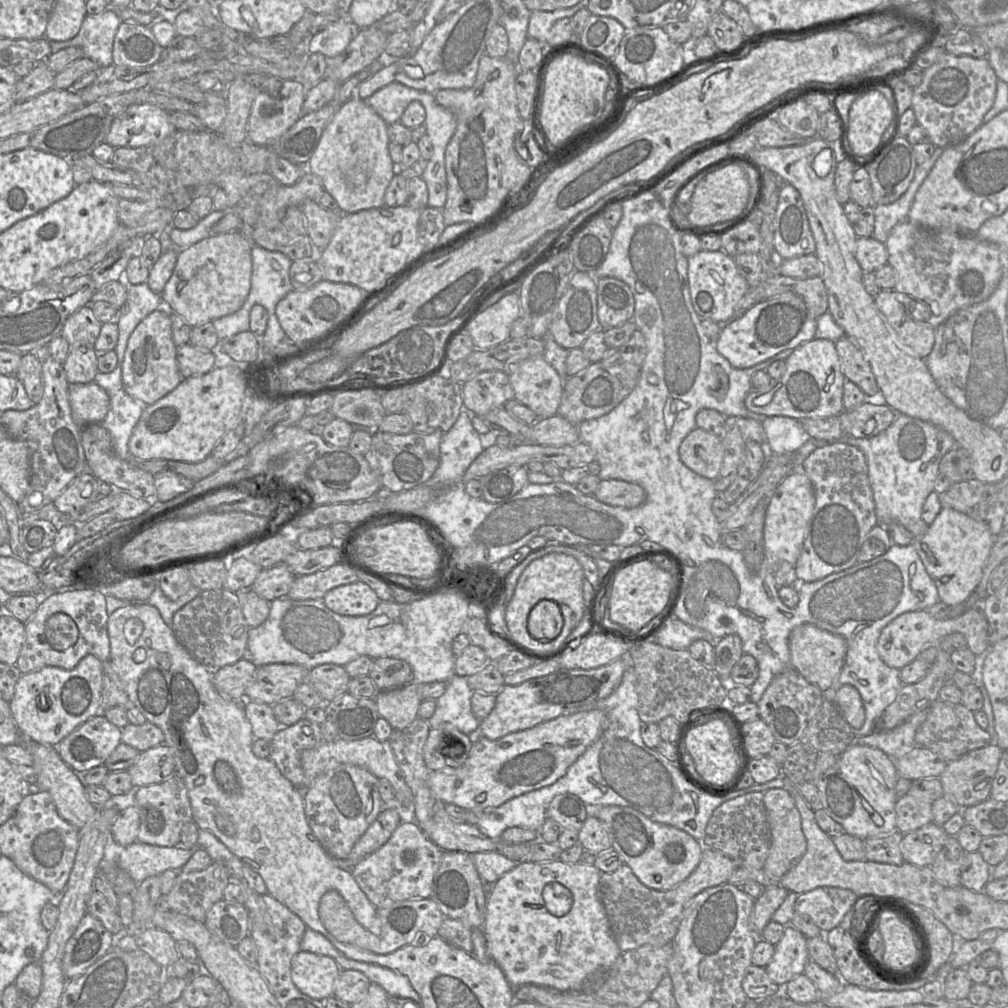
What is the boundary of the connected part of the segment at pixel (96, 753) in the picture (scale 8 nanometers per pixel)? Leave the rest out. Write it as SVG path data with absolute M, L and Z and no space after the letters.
M99 713L62 739L56 750L69 767L83 774L103 765L121 743L121 738L122 729Z

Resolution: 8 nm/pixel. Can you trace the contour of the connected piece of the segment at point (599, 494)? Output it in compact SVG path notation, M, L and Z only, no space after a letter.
M602 480L593 496L600 502L616 507L635 508L646 500L645 490L622 480Z

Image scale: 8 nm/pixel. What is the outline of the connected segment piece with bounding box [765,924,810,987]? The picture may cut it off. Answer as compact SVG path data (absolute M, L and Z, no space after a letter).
M792 925L785 926L781 940L765 970L769 978L780 987L804 973L809 961L807 938Z

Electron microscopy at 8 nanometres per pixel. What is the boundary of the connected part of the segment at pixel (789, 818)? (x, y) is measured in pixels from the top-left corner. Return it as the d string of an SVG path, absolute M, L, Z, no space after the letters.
M784 788L769 789L764 792L764 805L770 828L770 850L763 871L772 882L779 880L790 870L794 859L801 859L807 849L807 841L802 831L801 815L795 799Z

